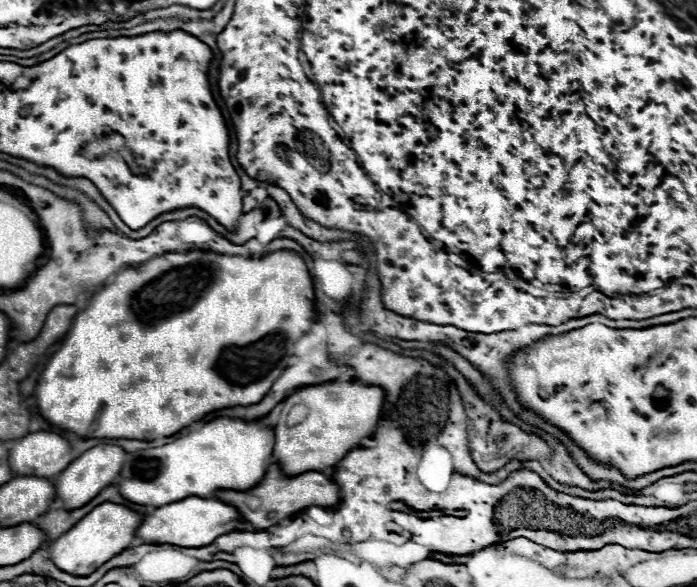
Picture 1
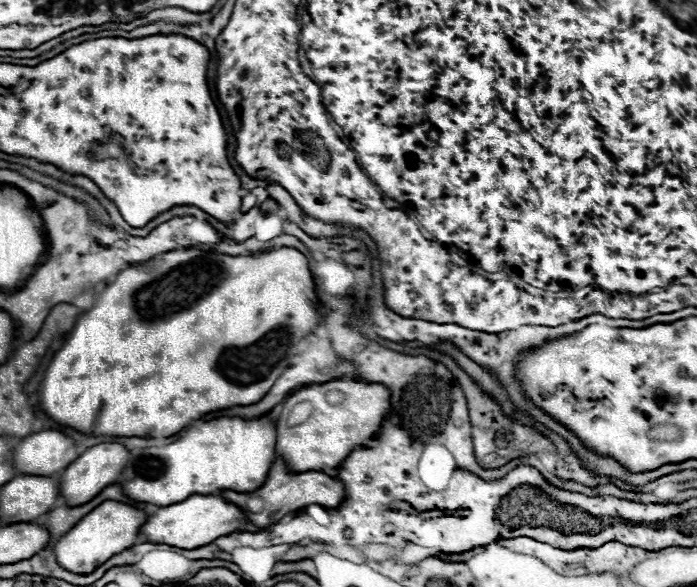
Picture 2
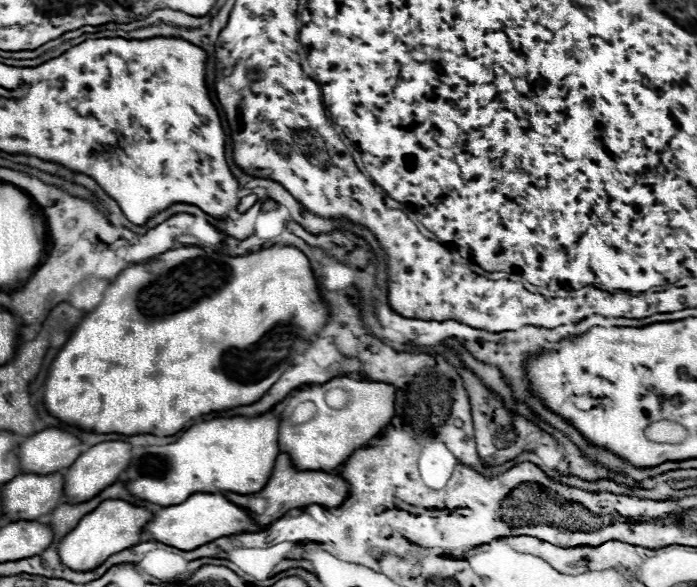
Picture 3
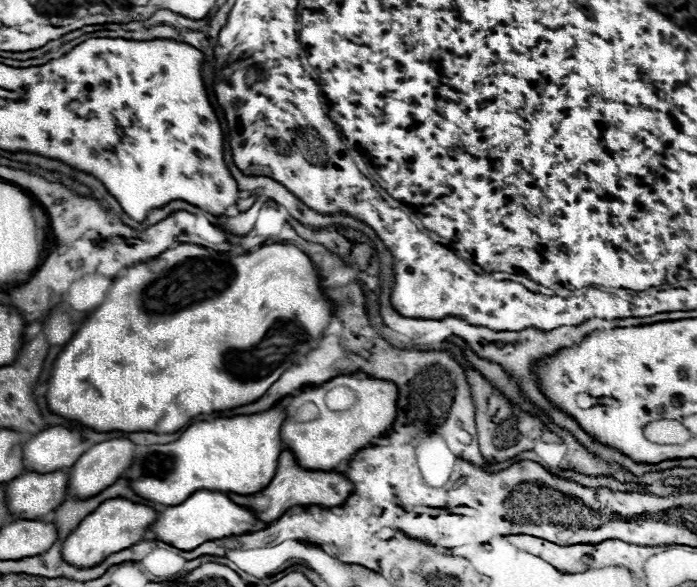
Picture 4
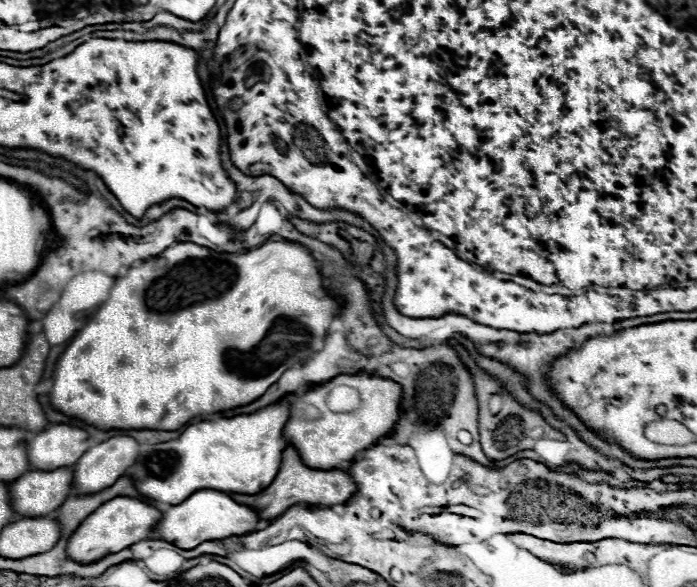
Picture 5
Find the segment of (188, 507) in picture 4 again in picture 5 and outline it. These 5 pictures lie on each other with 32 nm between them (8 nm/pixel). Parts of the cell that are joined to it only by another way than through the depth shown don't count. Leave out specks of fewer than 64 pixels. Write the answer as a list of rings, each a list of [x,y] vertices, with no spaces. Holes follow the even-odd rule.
[[[198,490],[190,498],[186,498],[182,504],[170,506],[164,512],[162,520],[156,524],[154,532],[162,540],[168,540],[168,542],[176,544],[178,548],[190,550],[206,540],[220,540],[220,538],[228,538],[228,536],[242,536],[242,534],[254,532],[258,522],[260,522],[260,516],[254,508],[234,502],[226,492]]]

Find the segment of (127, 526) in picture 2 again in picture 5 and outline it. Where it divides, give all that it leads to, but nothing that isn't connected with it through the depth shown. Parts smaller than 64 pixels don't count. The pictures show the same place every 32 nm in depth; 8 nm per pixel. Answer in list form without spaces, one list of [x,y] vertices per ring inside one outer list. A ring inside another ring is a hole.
[[[118,496],[116,500],[108,500],[108,504],[102,504],[96,512],[92,512],[92,516],[88,516],[88,520],[84,520],[84,524],[80,524],[80,528],[70,536],[68,556],[72,556],[72,560],[88,562],[88,560],[100,560],[100,556],[116,554],[128,548],[128,544],[146,540],[148,534],[154,530],[154,526],[160,522],[160,518],[162,512],[156,506],[144,504],[136,498]]]

